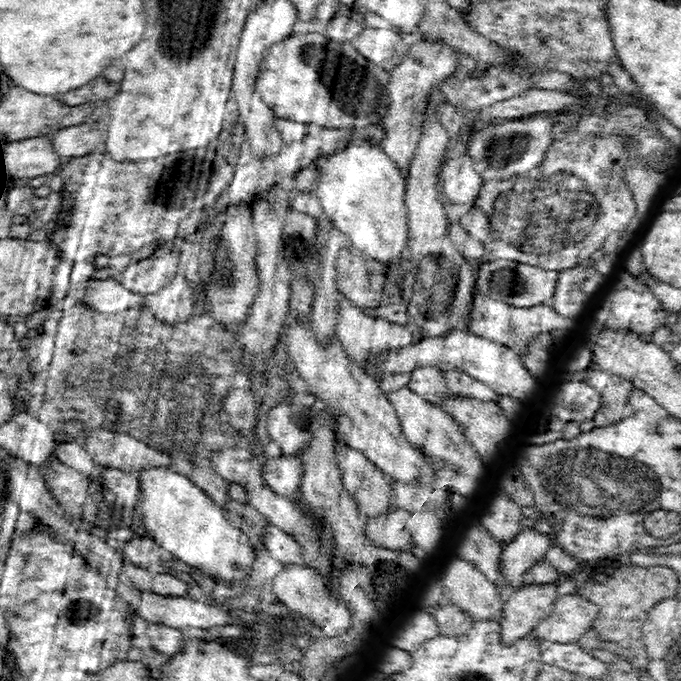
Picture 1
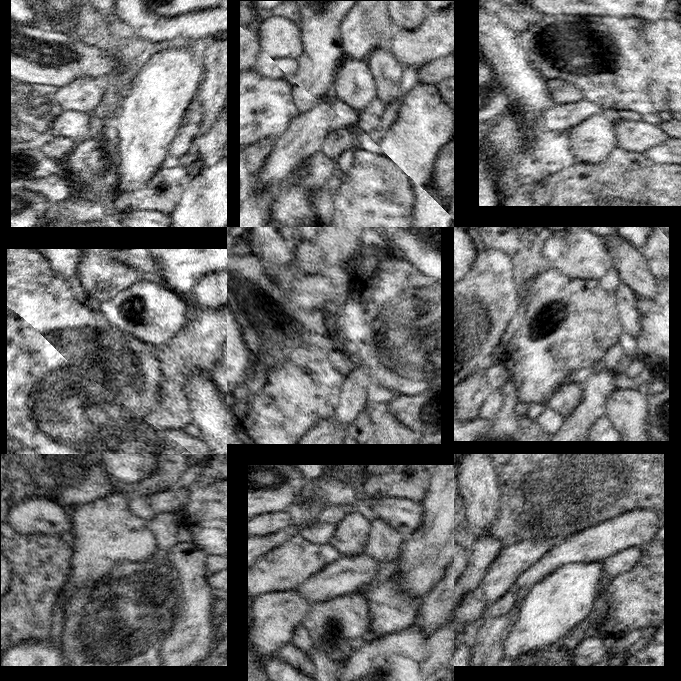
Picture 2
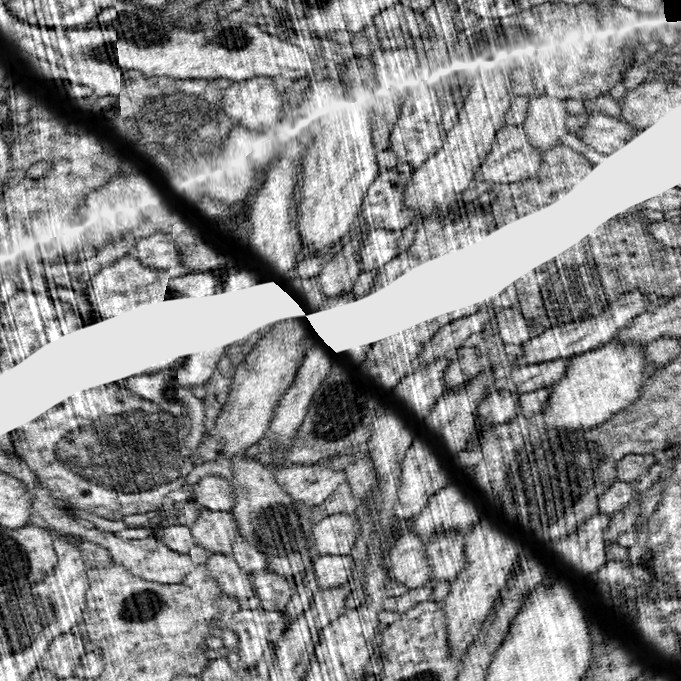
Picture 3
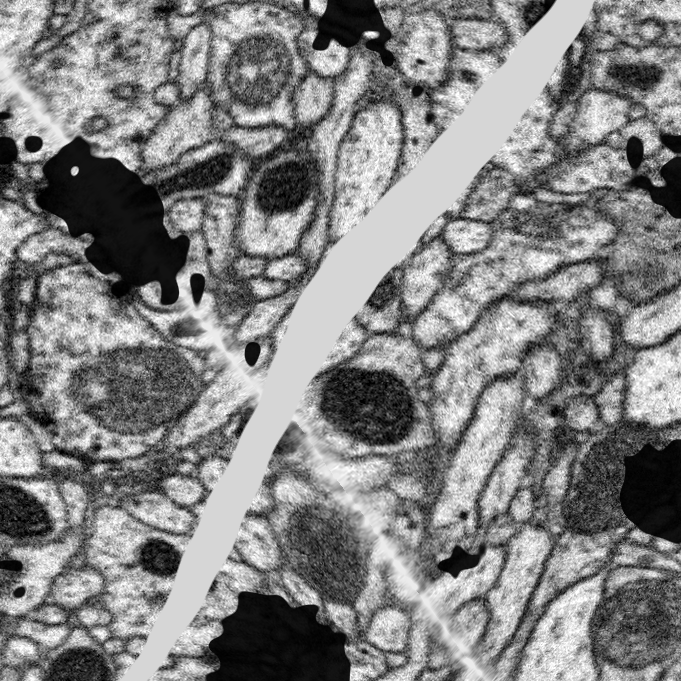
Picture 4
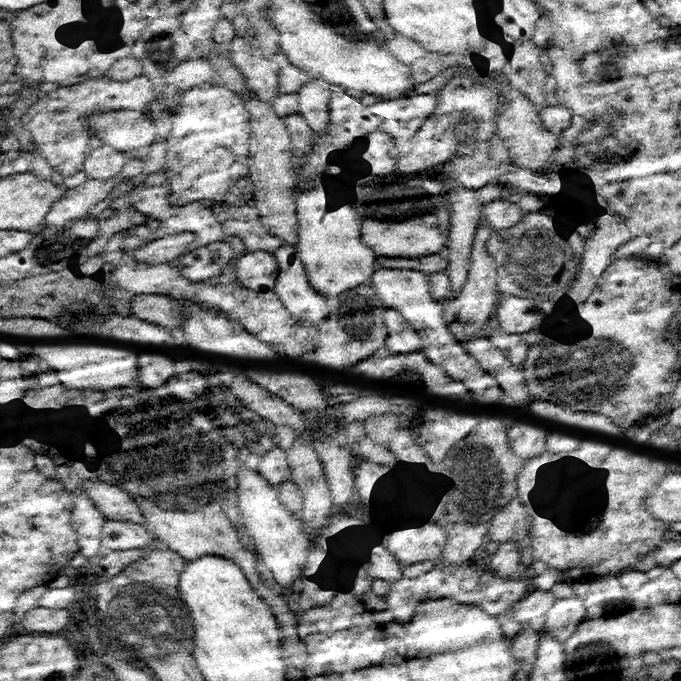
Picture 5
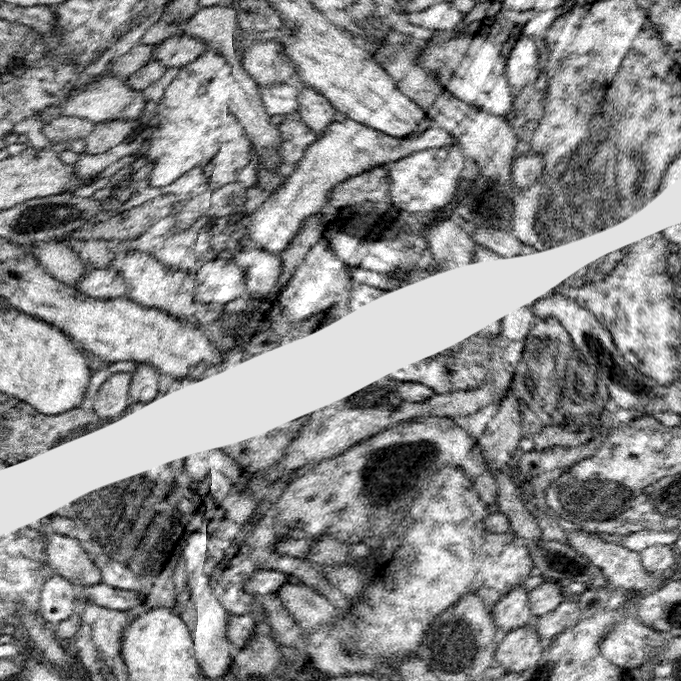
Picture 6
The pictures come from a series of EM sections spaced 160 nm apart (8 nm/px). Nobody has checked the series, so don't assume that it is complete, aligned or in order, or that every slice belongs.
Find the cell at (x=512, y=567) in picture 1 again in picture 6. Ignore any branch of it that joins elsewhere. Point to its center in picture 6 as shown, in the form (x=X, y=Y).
(x=518, y=651)

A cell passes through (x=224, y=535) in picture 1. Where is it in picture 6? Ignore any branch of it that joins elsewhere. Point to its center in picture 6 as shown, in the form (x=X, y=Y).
(x=20, y=356)

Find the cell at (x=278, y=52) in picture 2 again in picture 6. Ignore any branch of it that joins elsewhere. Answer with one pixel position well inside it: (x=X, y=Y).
(x=310, y=610)

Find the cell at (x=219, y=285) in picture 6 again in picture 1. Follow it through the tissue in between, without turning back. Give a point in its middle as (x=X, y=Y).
(x=501, y=369)

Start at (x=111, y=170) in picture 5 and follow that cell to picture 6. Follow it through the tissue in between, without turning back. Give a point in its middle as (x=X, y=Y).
(x=105, y=137)

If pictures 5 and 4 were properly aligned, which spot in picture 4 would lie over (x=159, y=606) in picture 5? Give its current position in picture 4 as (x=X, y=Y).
(x=629, y=604)

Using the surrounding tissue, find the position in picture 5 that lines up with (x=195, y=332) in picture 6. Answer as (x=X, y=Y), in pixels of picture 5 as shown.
(x=232, y=320)

